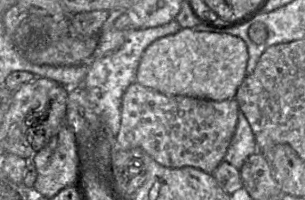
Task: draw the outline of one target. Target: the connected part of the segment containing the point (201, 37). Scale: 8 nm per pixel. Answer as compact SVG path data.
M181 28L175 34L155 40L145 49L137 69L136 82L165 95L224 101L235 97L238 87L247 76L248 58L246 43L237 36Z

